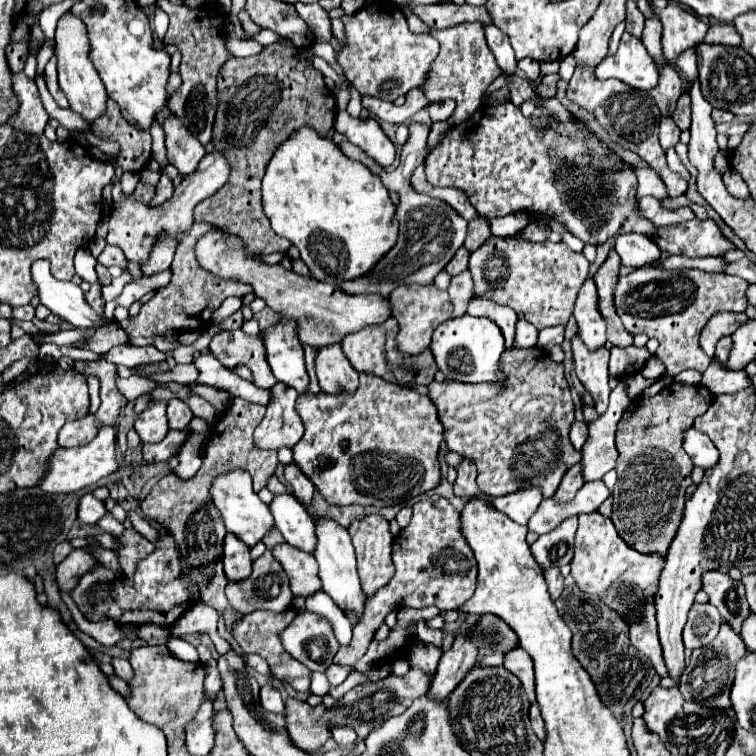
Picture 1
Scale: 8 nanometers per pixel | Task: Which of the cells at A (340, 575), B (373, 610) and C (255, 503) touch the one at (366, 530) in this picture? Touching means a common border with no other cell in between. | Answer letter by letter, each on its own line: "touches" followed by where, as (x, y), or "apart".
A: touches (356, 563)
B: touches (394, 572)
C: apart

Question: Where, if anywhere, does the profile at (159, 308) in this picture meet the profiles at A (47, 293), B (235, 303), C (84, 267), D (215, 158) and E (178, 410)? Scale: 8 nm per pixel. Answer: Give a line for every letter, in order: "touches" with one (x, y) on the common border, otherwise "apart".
A: touches (101, 326)
B: touches (226, 298)
C: apart
D: touches (185, 232)
E: apart

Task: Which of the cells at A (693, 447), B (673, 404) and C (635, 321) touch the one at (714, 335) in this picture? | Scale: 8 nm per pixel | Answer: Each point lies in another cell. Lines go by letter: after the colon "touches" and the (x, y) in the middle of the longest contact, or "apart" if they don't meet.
A: apart
B: apart
C: touches (705, 325)

